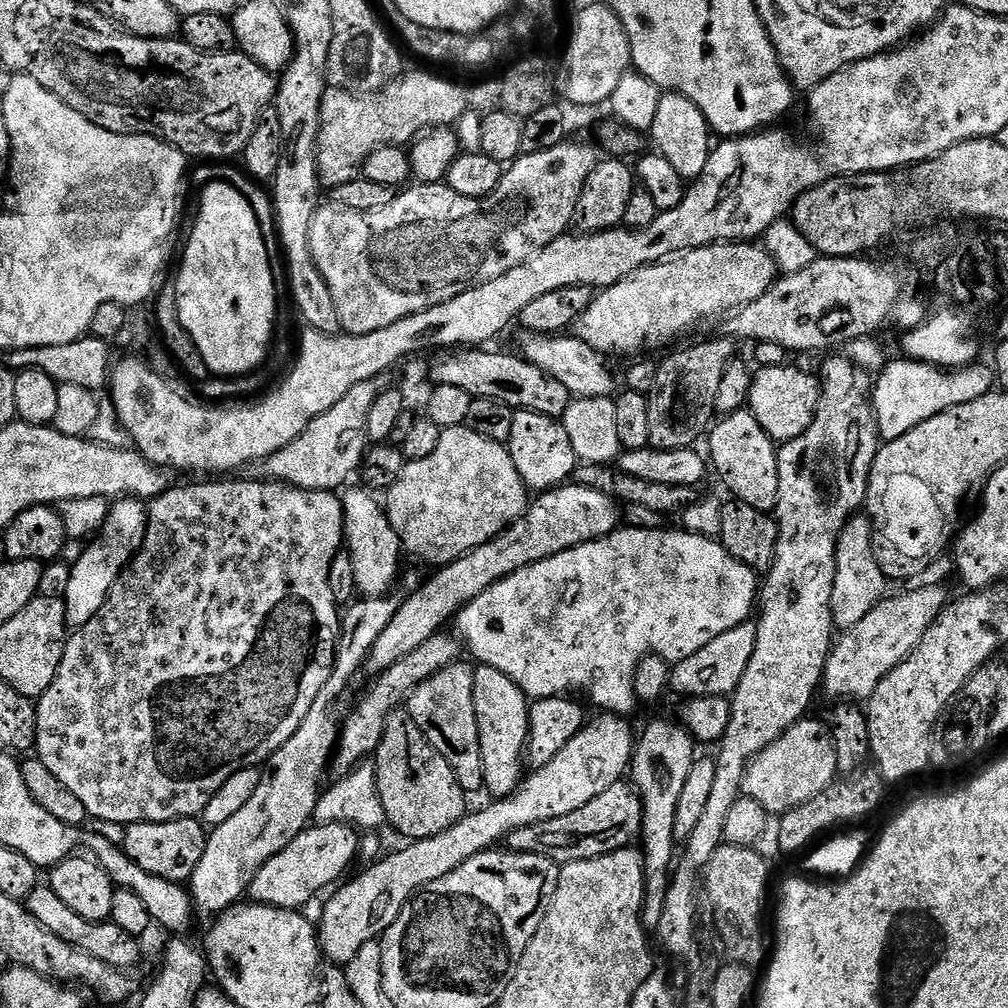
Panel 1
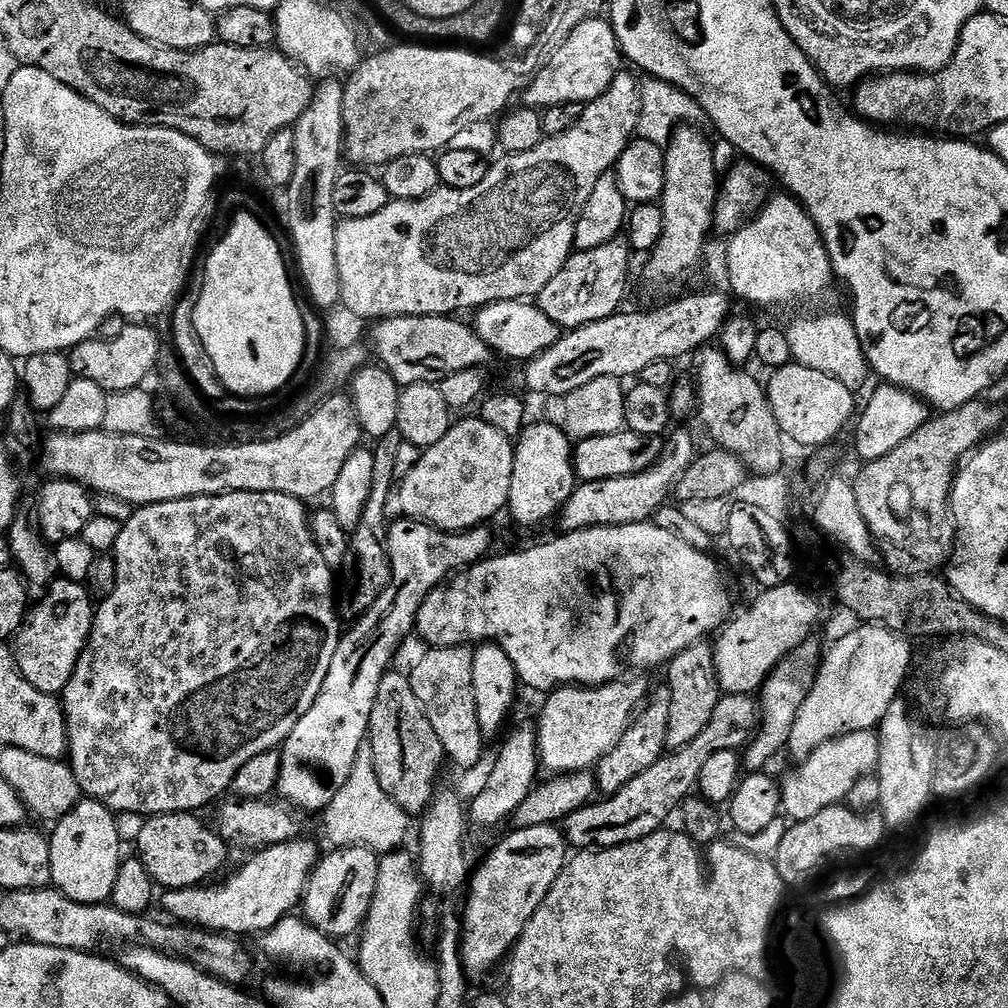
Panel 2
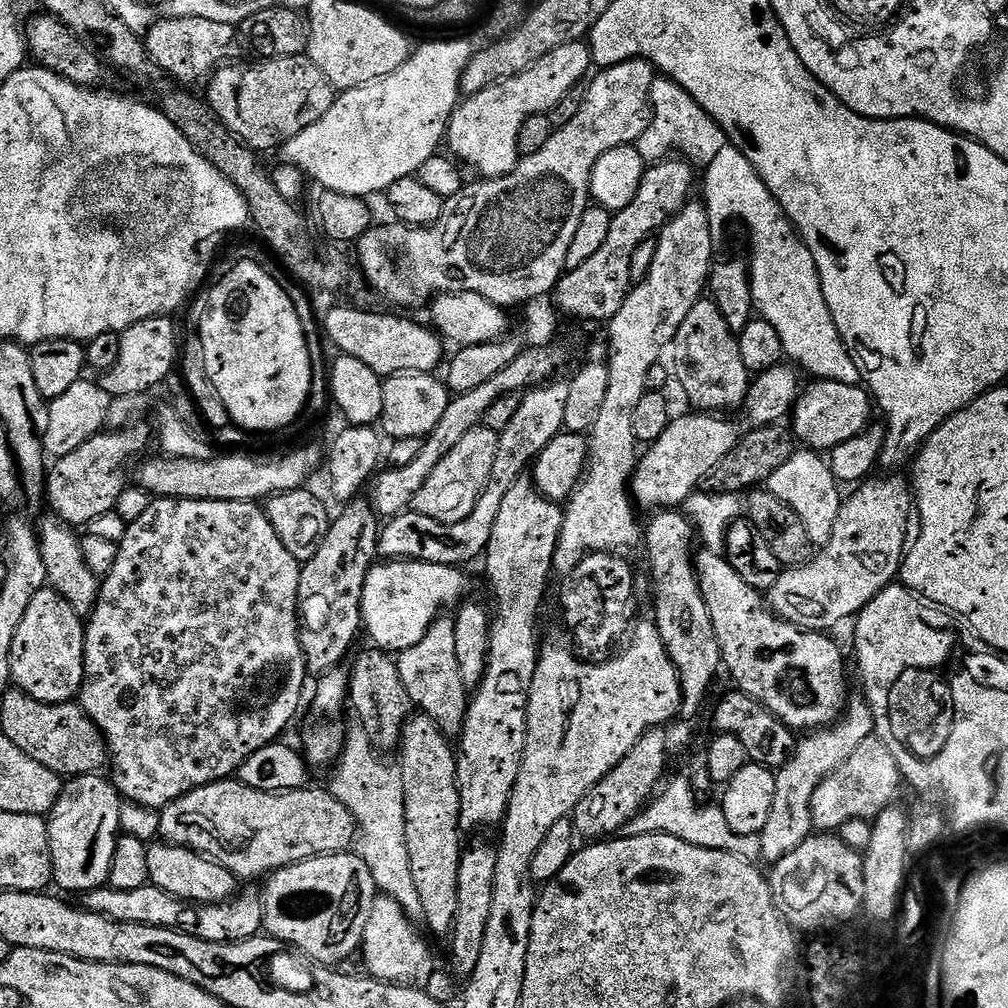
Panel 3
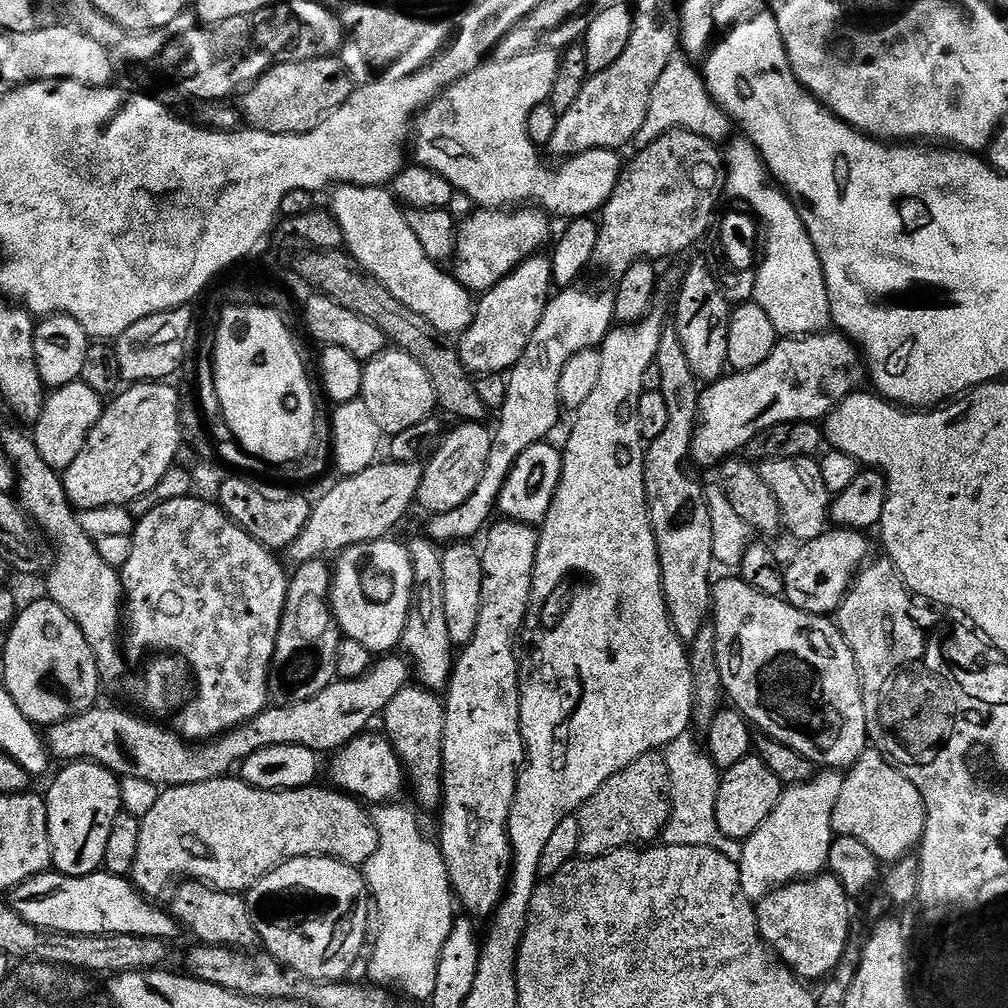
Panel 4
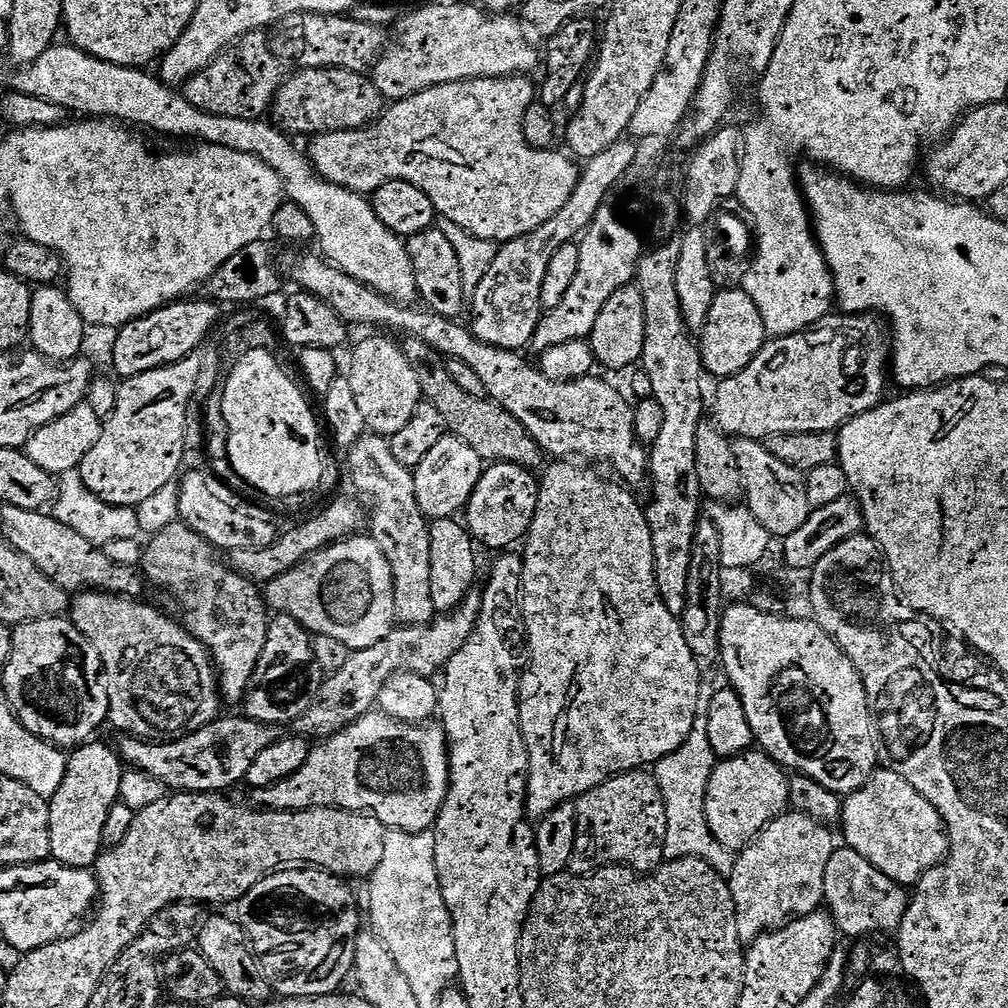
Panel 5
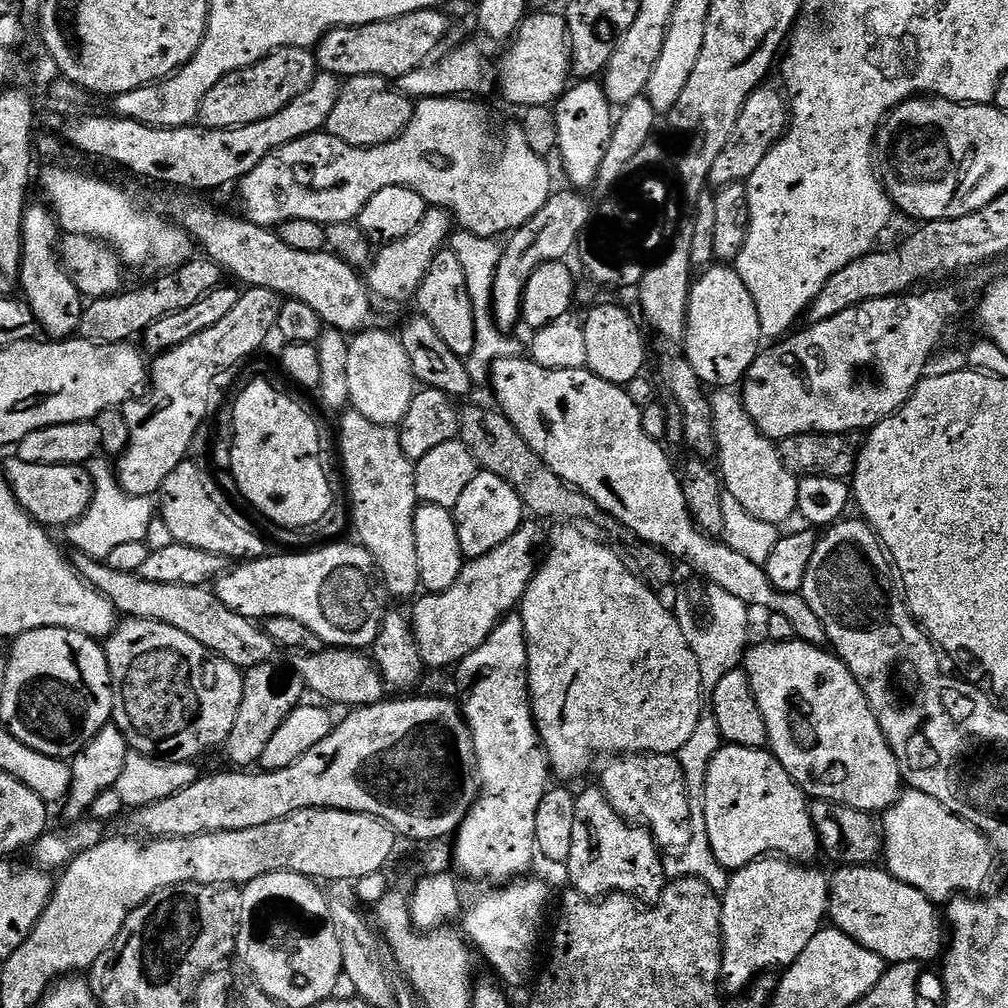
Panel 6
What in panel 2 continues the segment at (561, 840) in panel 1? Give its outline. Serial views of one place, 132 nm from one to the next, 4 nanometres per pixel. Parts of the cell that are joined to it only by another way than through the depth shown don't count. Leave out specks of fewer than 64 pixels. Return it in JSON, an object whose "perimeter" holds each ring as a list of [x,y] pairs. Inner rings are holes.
{"perimeter":[[[721,695],[718,706],[714,706],[712,721],[702,730],[702,734],[698,734],[698,738],[694,738],[694,742],[661,756],[658,762],[654,762],[654,766],[650,766],[650,770],[642,770],[638,778],[626,782],[626,786],[622,786],[622,790],[612,796],[604,796],[567,813],[562,820],[565,840],[576,850],[599,850],[638,842],[661,831],[667,825],[664,823],[671,818],[672,811],[675,813],[693,795],[706,761],[718,754],[718,750],[734,752],[747,749],[759,727],[760,710],[755,695]]]}

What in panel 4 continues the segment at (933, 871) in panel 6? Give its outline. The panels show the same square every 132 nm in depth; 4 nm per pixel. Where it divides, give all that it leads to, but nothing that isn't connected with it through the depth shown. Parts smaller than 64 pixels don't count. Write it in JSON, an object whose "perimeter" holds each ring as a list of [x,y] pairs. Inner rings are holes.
{"perimeter":[[[872,746],[847,769],[842,794],[838,794],[838,802],[834,806],[832,831],[836,836],[858,838],[858,842],[862,842],[862,846],[870,849],[881,862],[895,862],[909,855],[924,839],[924,817],[924,803],[916,787]]]}

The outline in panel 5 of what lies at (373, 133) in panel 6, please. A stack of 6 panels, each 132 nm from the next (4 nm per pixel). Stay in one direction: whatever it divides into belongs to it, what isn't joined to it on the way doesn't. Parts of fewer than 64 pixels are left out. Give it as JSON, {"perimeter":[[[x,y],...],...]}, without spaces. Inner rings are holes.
{"perimeter":[[[305,68],[294,75],[280,85],[276,101],[270,109],[275,127],[289,137],[312,138],[326,132],[349,132],[355,128],[366,128],[380,119],[385,111],[385,98],[371,75],[341,68]]]}

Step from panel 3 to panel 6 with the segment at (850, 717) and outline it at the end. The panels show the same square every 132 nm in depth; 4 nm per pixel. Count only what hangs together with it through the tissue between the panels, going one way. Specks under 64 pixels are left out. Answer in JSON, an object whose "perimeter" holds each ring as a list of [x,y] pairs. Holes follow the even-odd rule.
{"perimeter":[[[775,854],[770,856],[765,856],[761,859],[755,860],[754,862],[750,862],[744,868],[737,868],[735,871],[729,875],[728,878],[728,889],[722,893],[722,934],[724,935],[724,957],[722,958],[722,974],[720,975],[720,979],[722,981],[722,988],[725,993],[728,994],[740,994],[745,991],[751,985],[752,981],[765,975],[769,970],[776,970],[772,968],[780,968],[779,970],[787,969],[788,965],[792,964],[797,958],[798,954],[802,954],[802,950],[806,950],[806,946],[810,946],[810,938],[814,938],[820,933],[820,929],[822,925],[825,923],[826,917],[828,916],[828,886],[830,883],[829,877],[827,875],[823,876],[822,873],[819,872],[818,869],[812,868],[816,866],[805,866],[803,863],[800,862],[793,862],[787,858],[781,858]]]}

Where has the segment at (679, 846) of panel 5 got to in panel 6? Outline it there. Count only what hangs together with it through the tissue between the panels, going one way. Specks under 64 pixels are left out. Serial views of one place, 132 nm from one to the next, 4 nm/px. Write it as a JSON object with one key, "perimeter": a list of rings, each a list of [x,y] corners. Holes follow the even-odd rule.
{"perimeter":[[[704,714],[701,715],[694,734],[690,734],[690,739],[686,741],[686,746],[680,748],[678,759],[682,766],[682,774],[686,778],[688,796],[692,800],[692,817],[690,818],[692,829],[690,830],[690,842],[686,842],[686,846],[673,855],[676,856],[673,860],[668,858],[664,862],[664,875],[669,881],[681,880],[683,876],[693,876],[706,882],[706,886],[710,886],[710,890],[714,890],[717,894],[722,894],[728,889],[730,872],[729,869],[722,867],[718,858],[714,858],[710,838],[706,834],[704,787],[706,786],[706,774],[710,770],[710,762],[714,762],[714,754],[718,754],[718,750],[724,743],[716,719],[711,714]]]}

